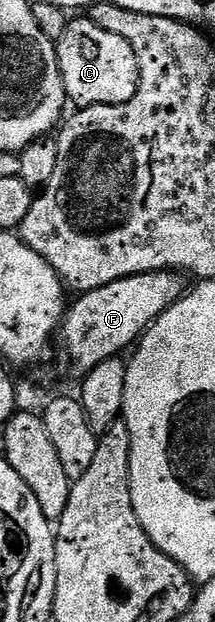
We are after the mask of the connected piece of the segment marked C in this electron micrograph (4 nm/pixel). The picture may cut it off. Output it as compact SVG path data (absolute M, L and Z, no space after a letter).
M71 19L65 27L65 35L61 35L55 46L55 54L67 99L72 106L84 110L91 105L120 105L129 103L129 99L137 95L137 55L133 55L133 47L129 47L121 35L113 35L113 31L105 31L105 27L97 27L97 23L86 19Z

